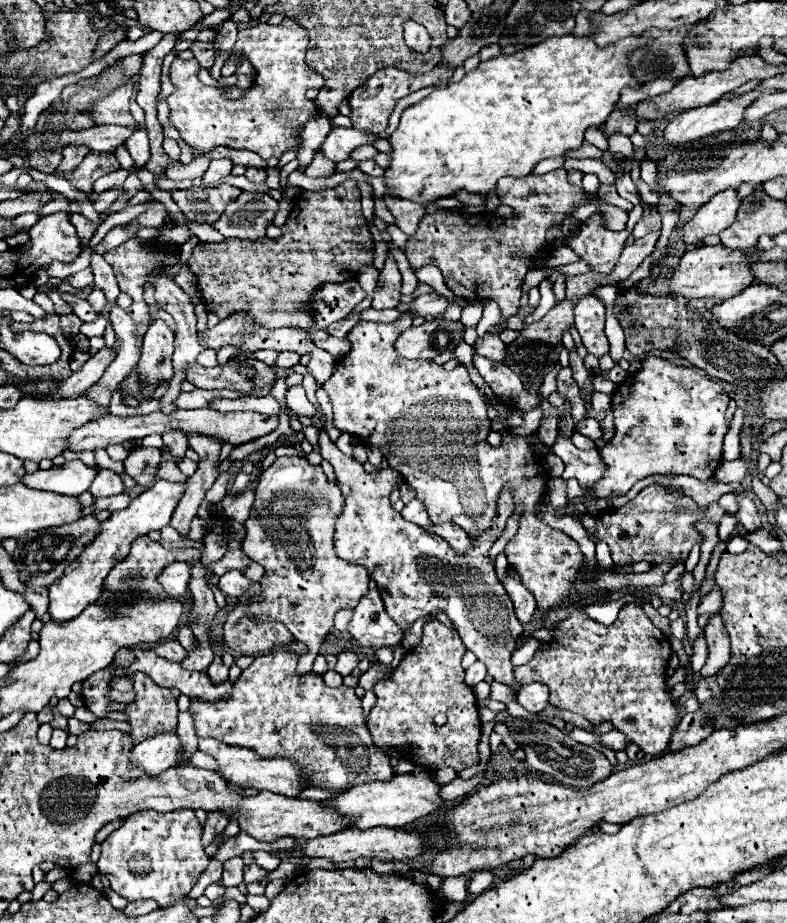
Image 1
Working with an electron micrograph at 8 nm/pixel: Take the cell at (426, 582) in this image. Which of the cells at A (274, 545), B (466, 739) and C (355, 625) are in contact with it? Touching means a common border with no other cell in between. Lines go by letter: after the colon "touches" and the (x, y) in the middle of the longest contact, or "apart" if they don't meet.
A: touches (335, 549)
B: touches (460, 638)
C: touches (387, 613)

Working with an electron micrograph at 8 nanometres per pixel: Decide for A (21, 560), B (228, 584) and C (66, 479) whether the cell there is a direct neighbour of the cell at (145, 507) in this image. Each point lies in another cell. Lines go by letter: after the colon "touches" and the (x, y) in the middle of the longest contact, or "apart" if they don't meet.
A: touches (79, 553)
B: apart
C: apart

